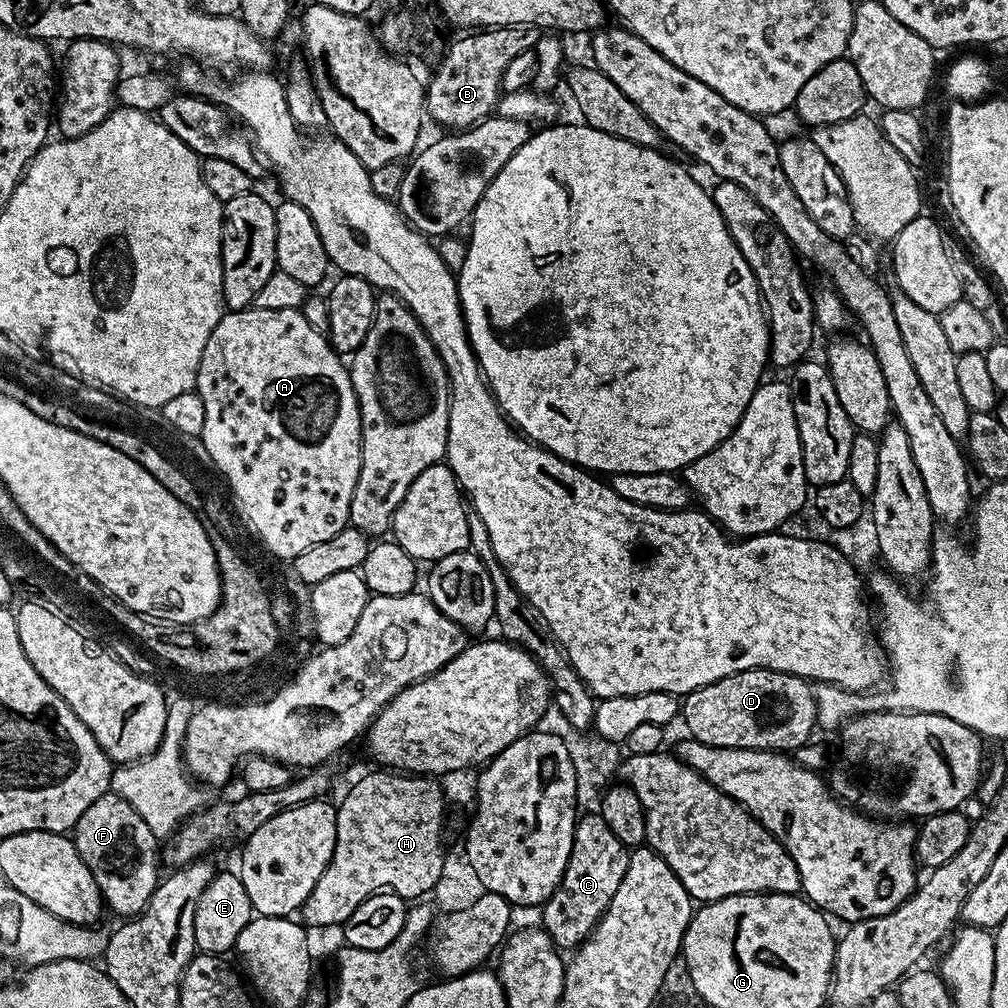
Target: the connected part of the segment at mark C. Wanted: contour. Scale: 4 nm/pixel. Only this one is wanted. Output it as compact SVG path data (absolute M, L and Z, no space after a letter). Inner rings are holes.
M581 815L577 819L574 846L570 850L570 862L566 862L562 882L551 898L542 905L542 927L550 934L557 949L575 950L592 933L606 906L610 906L610 898L614 898L618 891L622 874L626 874L629 855L629 849L622 842L618 842L618 838L614 838L610 826L606 826L600 815Z

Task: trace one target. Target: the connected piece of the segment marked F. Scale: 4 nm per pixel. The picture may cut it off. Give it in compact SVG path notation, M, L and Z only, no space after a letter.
M109 790L98 798L98 802L90 805L82 818L78 818L74 843L82 862L86 862L94 874L94 882L98 882L105 905L124 916L120 918L139 916L162 879L158 837L152 833L150 826L146 826L146 822L142 822L142 814L138 814L130 802Z

